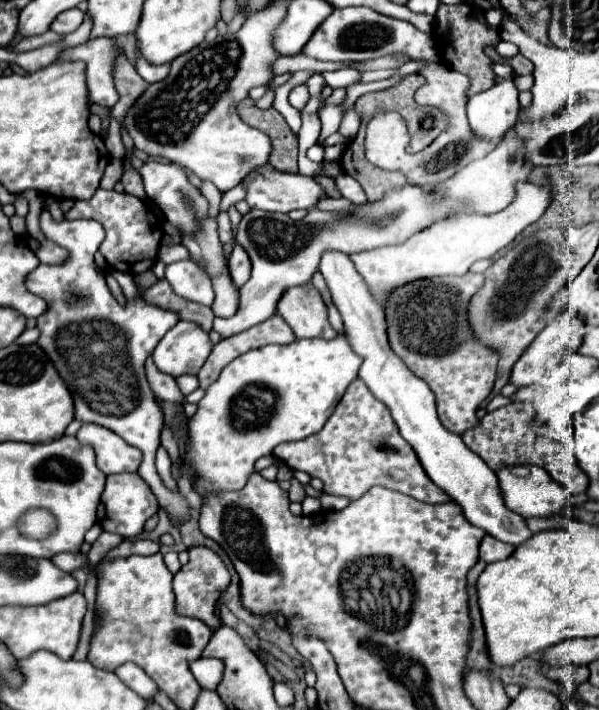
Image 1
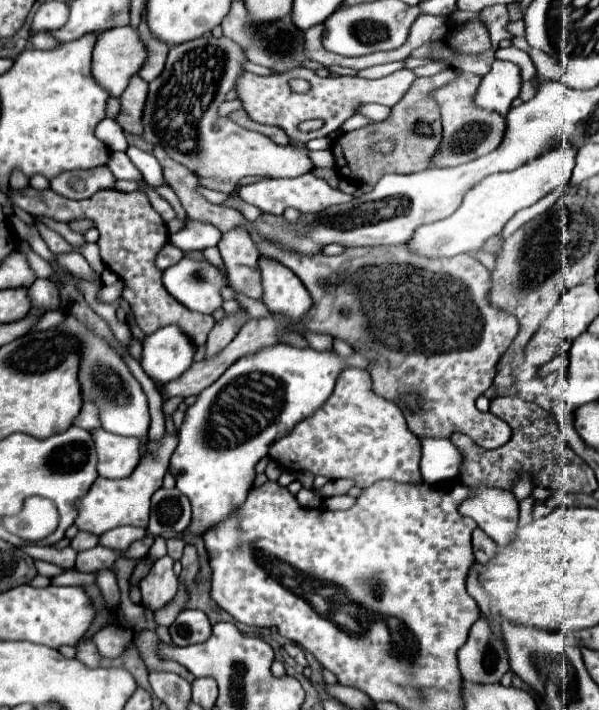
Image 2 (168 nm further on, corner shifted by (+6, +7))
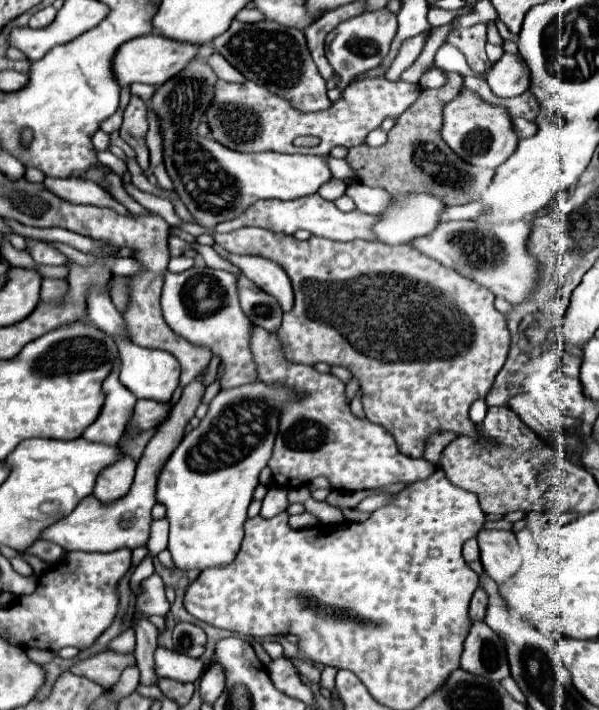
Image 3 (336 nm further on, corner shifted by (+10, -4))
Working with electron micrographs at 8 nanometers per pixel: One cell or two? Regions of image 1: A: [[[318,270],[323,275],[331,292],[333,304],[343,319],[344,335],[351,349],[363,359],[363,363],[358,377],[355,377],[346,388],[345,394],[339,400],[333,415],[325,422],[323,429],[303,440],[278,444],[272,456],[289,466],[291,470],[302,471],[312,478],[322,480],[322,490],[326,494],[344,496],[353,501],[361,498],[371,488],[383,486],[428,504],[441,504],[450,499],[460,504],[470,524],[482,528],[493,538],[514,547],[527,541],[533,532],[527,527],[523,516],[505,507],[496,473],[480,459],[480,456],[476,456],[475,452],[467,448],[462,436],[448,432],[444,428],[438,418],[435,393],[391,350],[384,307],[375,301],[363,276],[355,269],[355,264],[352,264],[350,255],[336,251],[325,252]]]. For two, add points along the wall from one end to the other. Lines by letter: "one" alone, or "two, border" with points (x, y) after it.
A: two, border (357, 377), (390, 411), (398, 432), (415, 452), (424, 472), (450, 498)

